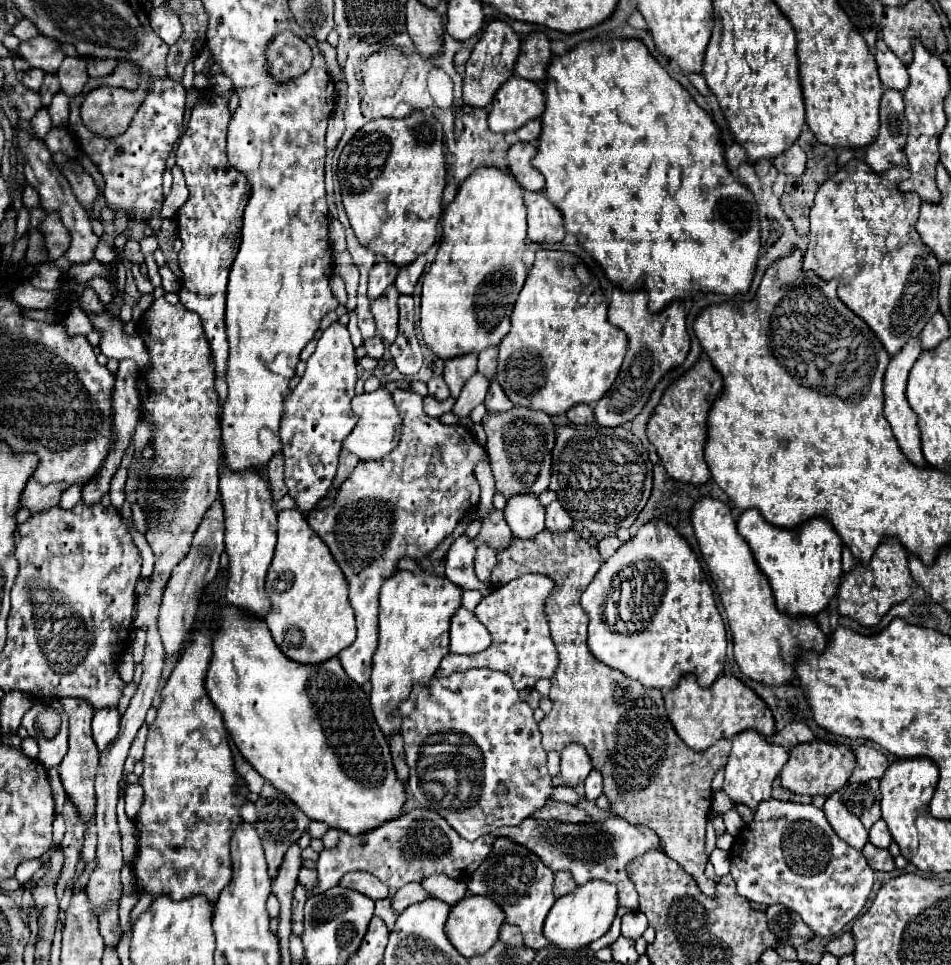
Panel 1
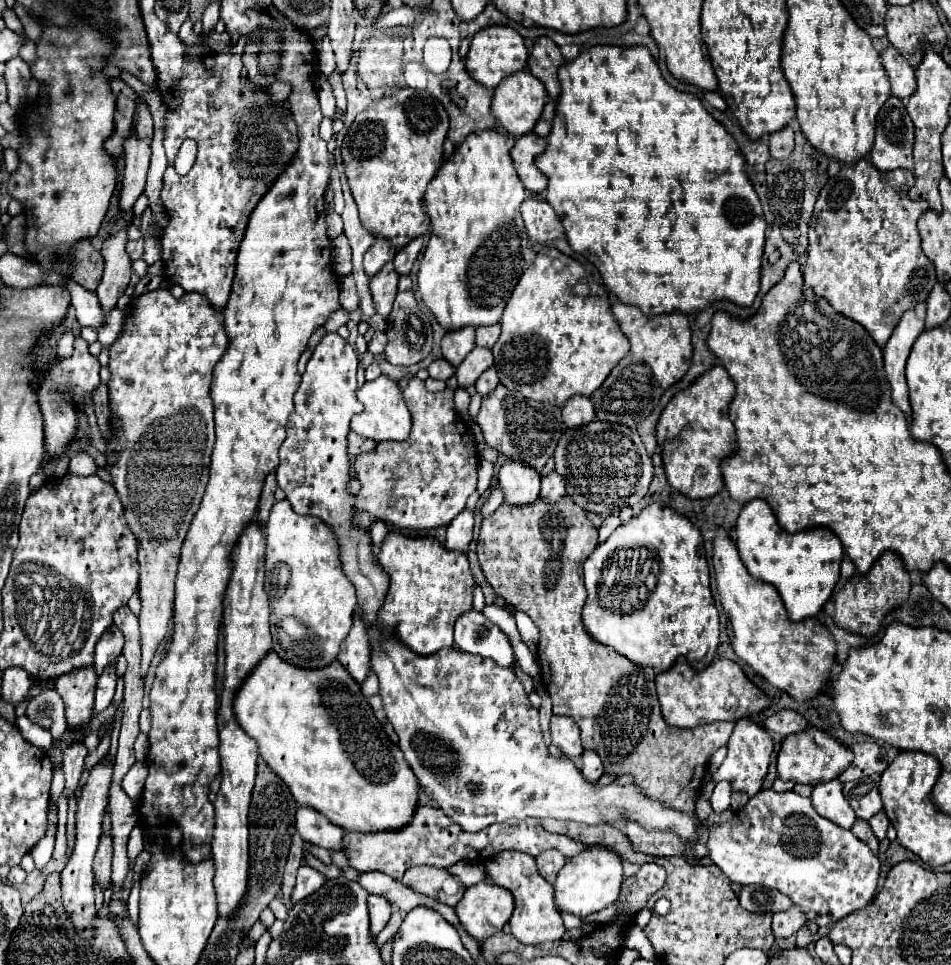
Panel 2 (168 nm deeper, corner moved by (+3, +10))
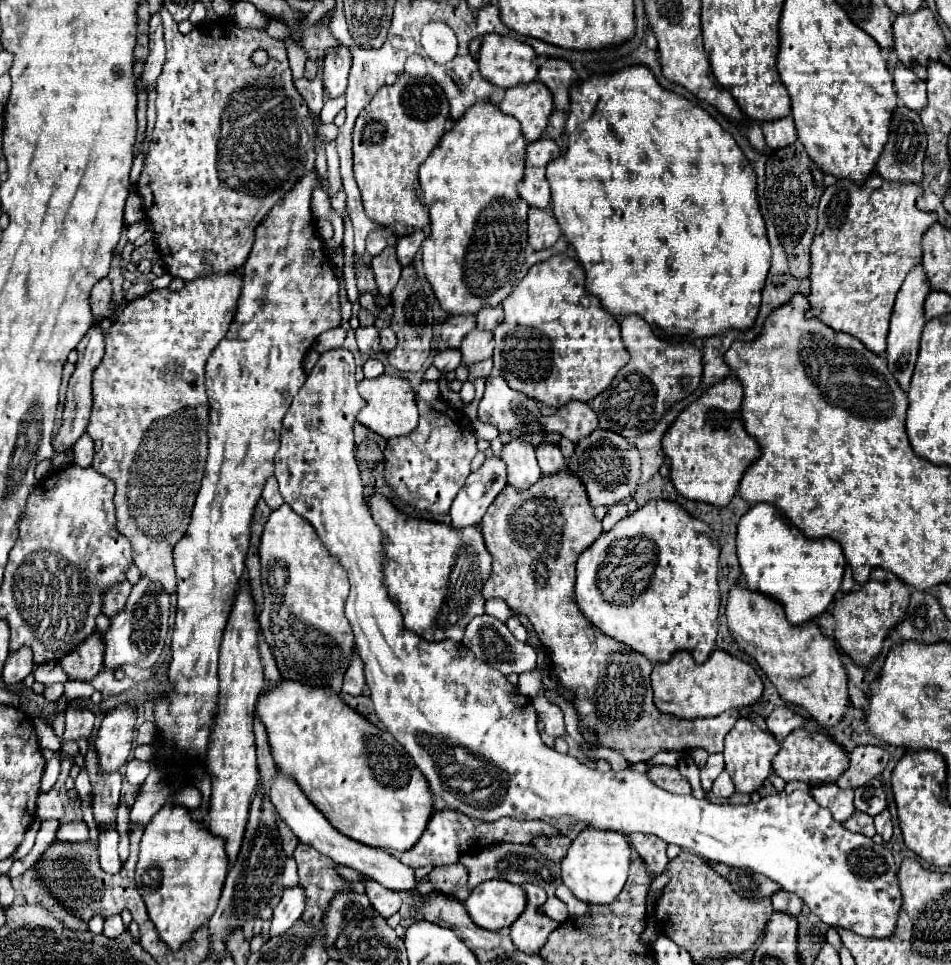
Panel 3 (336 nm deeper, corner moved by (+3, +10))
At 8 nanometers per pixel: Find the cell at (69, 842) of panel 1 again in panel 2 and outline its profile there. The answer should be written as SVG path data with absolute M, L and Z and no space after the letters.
M72 742L66 750L64 750L64 762L62 762L62 770L66 776L66 796L72 796L76 792L76 788L80 786L80 776L82 776L82 766L84 766L84 756L88 754L88 748L84 746L84 742Z

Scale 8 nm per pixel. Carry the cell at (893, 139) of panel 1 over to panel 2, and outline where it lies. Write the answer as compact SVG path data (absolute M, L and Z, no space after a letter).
M890 96L878 112L876 142L870 152L872 164L880 172L896 168L914 170L914 124L906 112L902 100Z

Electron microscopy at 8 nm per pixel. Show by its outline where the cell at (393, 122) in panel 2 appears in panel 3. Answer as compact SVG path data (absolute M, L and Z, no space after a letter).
M408 74L398 76L398 80L390 86L382 86L374 100L360 112L354 126L354 178L358 182L366 216L376 224L390 228L398 238L422 230L430 224L428 212L424 214L422 190L418 184L418 168L430 156L430 152L438 146L438 140L446 132L448 120L448 100L444 92L438 90L438 84L430 78L412 78Z

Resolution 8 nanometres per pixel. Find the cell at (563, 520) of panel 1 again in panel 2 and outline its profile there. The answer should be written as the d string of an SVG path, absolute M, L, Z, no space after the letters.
M556 470L542 476L542 492L540 492L542 498L546 498L550 502L558 502L558 498L562 498L564 494L566 494L564 478Z

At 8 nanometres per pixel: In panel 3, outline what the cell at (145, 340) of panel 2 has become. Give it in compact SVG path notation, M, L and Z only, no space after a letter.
M238 272L216 274L188 282L180 292L162 288L128 302L112 328L104 332L106 352L92 376L94 404L86 434L94 442L100 442L92 468L116 484L114 504L118 532L130 540L136 568L144 578L160 584L168 594L176 592L172 550L188 528L208 456L210 406L204 388L204 364L226 336L236 312L240 286L242 276L238 276Z

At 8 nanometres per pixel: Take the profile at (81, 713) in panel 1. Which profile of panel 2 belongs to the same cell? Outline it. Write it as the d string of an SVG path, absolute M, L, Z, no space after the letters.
M94 664L86 668L76 668L56 680L56 692L66 704L66 720L70 726L86 726L94 708L94 690L98 674Z

